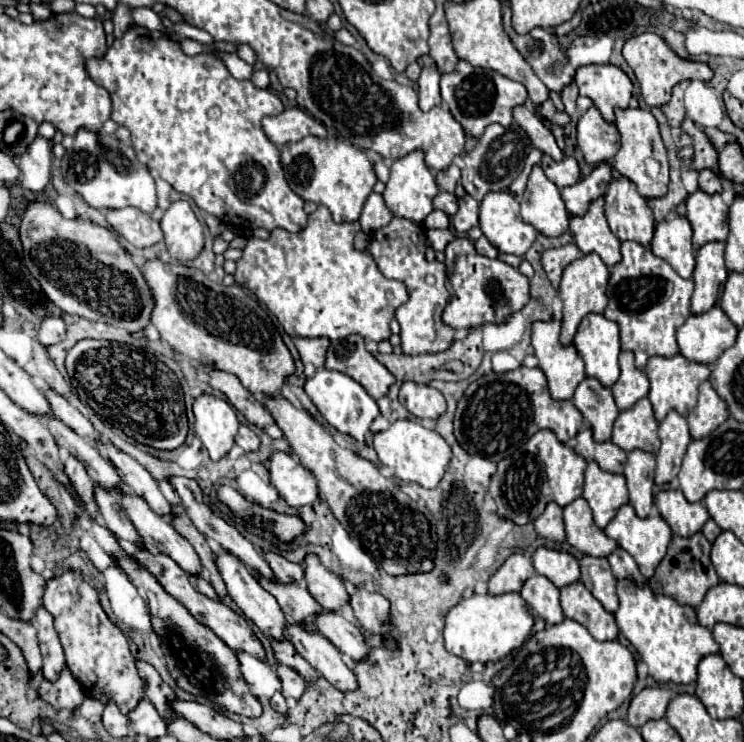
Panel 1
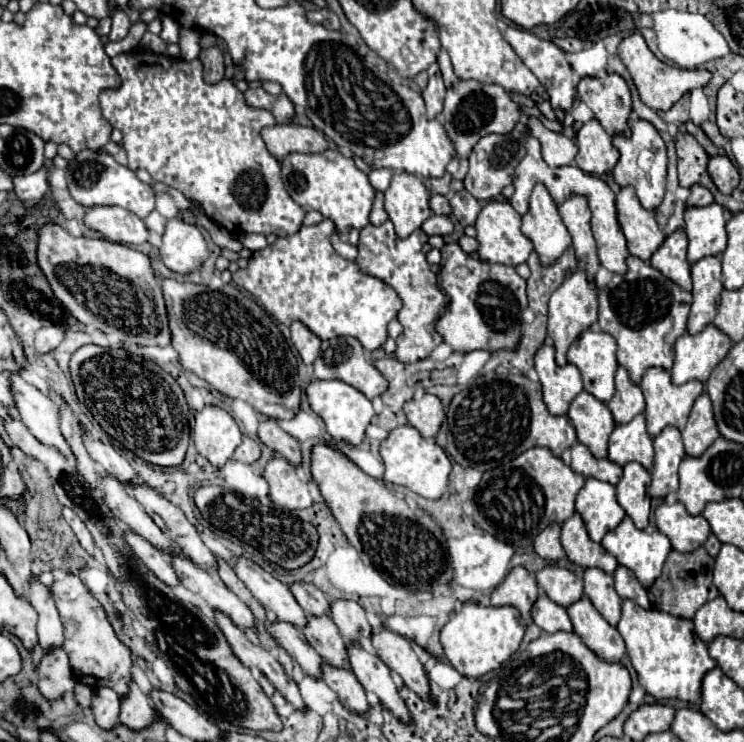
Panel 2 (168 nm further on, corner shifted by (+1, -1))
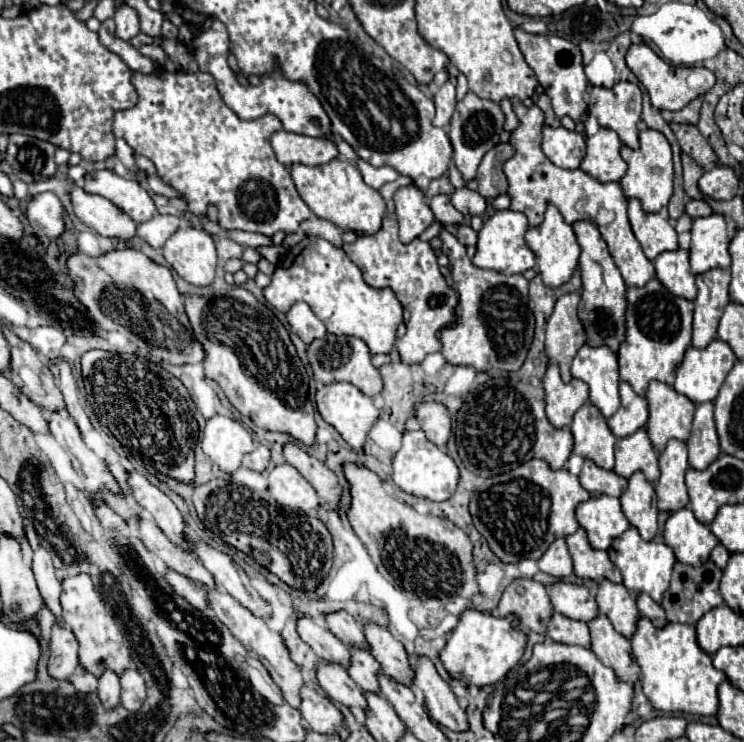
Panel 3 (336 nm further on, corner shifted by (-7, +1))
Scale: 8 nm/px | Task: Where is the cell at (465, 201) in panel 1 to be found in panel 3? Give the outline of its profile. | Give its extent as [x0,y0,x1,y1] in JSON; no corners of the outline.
[452,187,486,217]

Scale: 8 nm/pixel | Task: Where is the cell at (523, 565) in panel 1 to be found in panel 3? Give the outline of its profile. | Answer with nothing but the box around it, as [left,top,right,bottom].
[498,579,554,633]

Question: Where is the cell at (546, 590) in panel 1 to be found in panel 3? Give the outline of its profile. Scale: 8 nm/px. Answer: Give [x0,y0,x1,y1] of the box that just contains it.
[548,613,590,649]

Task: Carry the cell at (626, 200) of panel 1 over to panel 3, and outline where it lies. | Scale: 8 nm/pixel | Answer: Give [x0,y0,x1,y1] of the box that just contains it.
[628,199,678,261]

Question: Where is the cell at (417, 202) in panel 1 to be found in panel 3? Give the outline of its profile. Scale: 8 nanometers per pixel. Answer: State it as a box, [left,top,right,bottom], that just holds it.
[394,187,434,243]

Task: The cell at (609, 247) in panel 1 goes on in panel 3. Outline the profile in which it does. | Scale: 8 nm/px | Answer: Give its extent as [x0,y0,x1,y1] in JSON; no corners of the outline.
[502,99,654,287]

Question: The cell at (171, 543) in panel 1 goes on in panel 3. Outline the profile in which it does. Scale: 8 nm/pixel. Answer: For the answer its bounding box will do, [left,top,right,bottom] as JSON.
[208,591,304,707]

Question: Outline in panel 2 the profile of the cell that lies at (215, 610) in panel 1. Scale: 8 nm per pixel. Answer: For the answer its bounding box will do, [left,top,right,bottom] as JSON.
[214,611,304,709]

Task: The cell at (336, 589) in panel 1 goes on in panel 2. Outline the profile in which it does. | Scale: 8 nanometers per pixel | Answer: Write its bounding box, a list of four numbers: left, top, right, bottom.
[330,599,372,641]

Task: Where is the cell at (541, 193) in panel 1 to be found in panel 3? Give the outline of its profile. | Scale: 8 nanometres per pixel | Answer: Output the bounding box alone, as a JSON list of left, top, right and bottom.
[526,205,580,287]

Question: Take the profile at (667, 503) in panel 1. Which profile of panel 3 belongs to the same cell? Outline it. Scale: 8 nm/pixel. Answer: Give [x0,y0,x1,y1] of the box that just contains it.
[664,507,718,567]

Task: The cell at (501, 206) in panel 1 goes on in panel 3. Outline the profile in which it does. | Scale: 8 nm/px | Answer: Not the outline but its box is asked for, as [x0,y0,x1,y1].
[472,211,534,275]

